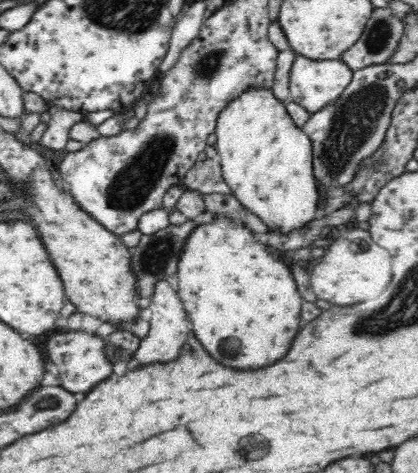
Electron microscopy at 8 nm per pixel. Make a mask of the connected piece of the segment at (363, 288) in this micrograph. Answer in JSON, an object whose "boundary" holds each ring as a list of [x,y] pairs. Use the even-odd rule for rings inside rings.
{"boundary":[[[341,229],[339,237],[321,252],[320,262],[312,268],[310,286],[318,298],[340,306],[350,306],[366,300],[370,294],[382,292],[392,278],[390,268],[392,256],[372,240],[369,231]]]}

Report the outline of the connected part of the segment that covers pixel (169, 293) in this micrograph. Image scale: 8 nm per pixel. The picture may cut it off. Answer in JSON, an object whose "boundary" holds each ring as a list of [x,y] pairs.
{"boundary":[[[164,279],[156,283],[154,292],[147,299],[146,304],[150,307],[150,312],[152,312],[152,319],[149,322],[150,330],[146,338],[141,340],[141,345],[134,353],[133,359],[139,366],[152,364],[152,362],[174,360],[182,352],[182,346],[186,344],[188,334],[192,332],[192,324],[190,324],[183,302],[177,291]]]}

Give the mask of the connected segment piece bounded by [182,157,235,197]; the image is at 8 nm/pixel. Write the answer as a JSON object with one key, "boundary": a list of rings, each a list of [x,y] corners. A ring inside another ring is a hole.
{"boundary":[[[207,158],[204,161],[196,161],[188,170],[184,180],[184,186],[188,191],[200,191],[203,194],[229,194],[235,197],[233,190],[228,186],[227,180],[222,176],[221,162],[218,158]]]}

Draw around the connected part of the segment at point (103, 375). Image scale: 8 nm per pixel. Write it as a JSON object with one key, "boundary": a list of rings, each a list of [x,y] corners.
{"boundary":[[[66,330],[56,331],[52,338],[46,342],[48,358],[56,364],[61,386],[64,390],[76,394],[76,392],[90,392],[98,382],[106,380],[113,373],[113,364],[104,355],[105,339],[86,331]]]}

